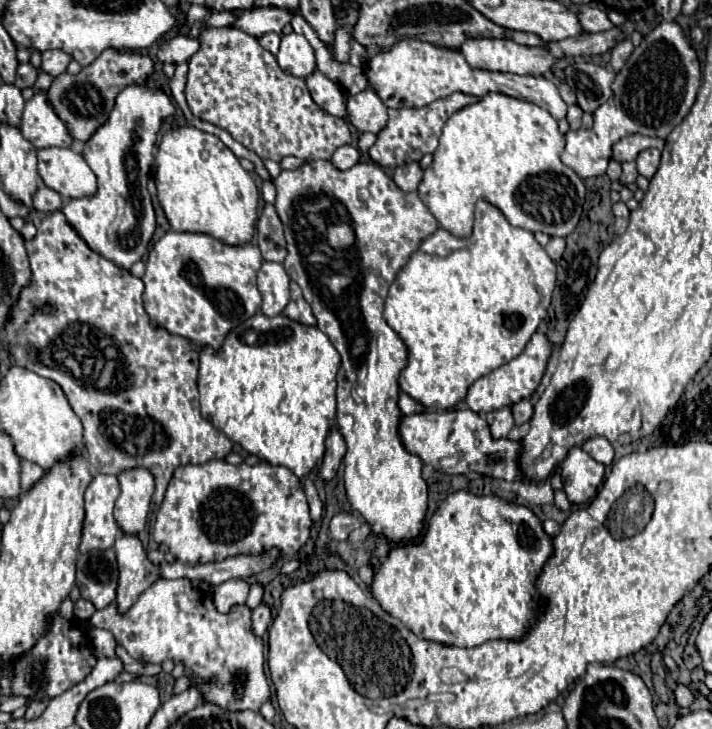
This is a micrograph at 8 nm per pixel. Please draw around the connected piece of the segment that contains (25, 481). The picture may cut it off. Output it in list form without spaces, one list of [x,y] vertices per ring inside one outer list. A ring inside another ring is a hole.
[[[21,460],[21,490],[27,492],[43,474],[45,474],[45,470],[39,464],[33,464],[29,460]]]

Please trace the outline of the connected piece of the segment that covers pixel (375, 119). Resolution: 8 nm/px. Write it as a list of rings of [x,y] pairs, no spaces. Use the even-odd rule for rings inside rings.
[[[365,88],[363,92],[347,98],[347,114],[349,122],[361,132],[381,132],[385,128],[389,114],[387,106],[373,92],[373,88]]]

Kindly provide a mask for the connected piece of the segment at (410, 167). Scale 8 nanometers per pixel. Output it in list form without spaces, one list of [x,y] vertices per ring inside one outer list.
[[[409,162],[409,164],[397,166],[395,174],[393,174],[393,180],[401,190],[417,192],[417,188],[423,180],[423,166],[419,162]]]

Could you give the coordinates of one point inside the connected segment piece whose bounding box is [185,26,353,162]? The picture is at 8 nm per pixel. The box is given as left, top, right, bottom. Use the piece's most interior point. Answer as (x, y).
(233, 83)

